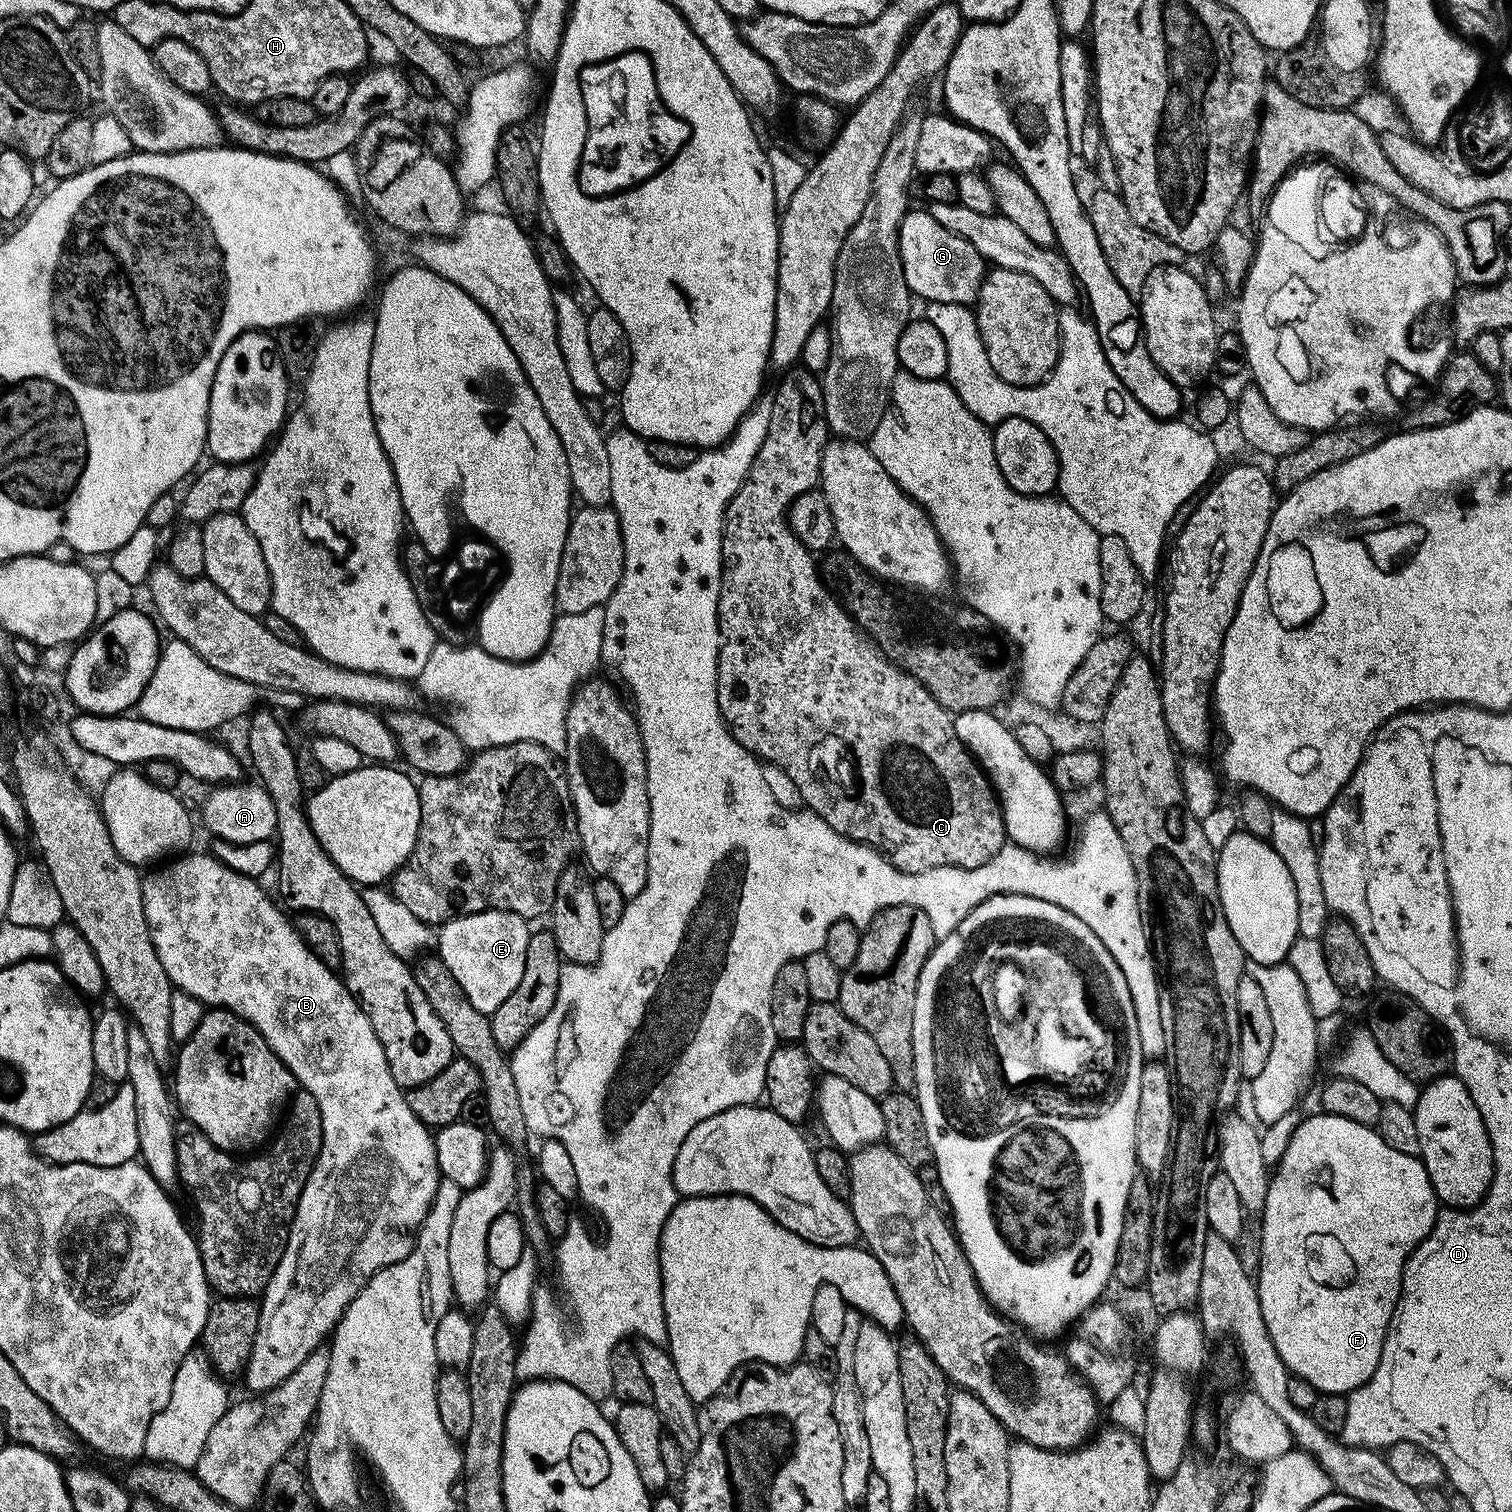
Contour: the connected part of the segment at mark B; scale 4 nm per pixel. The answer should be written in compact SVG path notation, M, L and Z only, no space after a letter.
M181 855L181 860L160 868L157 872L145 875L142 880L142 902L146 922L150 930L150 938L154 942L154 950L158 950L158 962L162 962L162 970L170 978L173 989L194 994L204 1005L213 1008L228 1008L235 1016L241 1016L249 1020L253 1026L260 1031L262 1038L278 1054L278 1058L292 1072L297 1085L303 1091L314 1094L314 1102L318 1102L318 1110L322 1114L322 1150L320 1157L316 1159L316 1165L312 1168L310 1178L300 1195L300 1201L296 1207L296 1213L292 1219L292 1225L288 1231L288 1245L282 1254L282 1262L272 1272L272 1277L267 1286L264 1287L262 1299L259 1301L260 1321L258 1322L258 1334L254 1334L254 1346L250 1350L248 1366L242 1373L242 1380L248 1383L249 1393L263 1394L272 1388L277 1388L310 1354L315 1348L321 1347L336 1331L342 1314L358 1298L358 1294L374 1278L374 1274L383 1268L389 1268L394 1262L402 1262L410 1254L414 1243L414 1233L419 1229L420 1224L426 1218L430 1206L434 1202L434 1194L438 1190L440 1181L440 1167L436 1157L436 1141L428 1125L423 1124L418 1117L410 1110L406 1099L405 1089L395 1084L394 1076L390 1066L387 1064L386 1054L382 1050L382 1042L378 1042L378 1034L374 1034L374 1026L370 1026L370 1018L360 1008L359 1002L350 994L343 979L336 976L312 953L312 948L307 939L300 935L295 923L280 913L281 905L275 899L271 900L257 881L251 876L243 876L218 862L215 856Z

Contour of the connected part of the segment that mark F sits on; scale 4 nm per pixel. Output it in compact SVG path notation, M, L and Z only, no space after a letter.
M1315 1114L1316 1116L1305 1115L1300 1121L1298 1130L1294 1130L1294 1138L1290 1138L1290 1146L1286 1146L1286 1154L1282 1154L1280 1163L1275 1165L1274 1171L1271 1173L1268 1182L1268 1193L1266 1194L1266 1206L1262 1213L1264 1221L1260 1224L1260 1273L1255 1273L1254 1279L1256 1281L1256 1293L1258 1294L1258 1302L1262 1310L1262 1318L1266 1324L1266 1330L1270 1336L1270 1342L1274 1344L1274 1350L1278 1352L1278 1358L1282 1358L1282 1362L1288 1367L1289 1373L1294 1376L1301 1376L1306 1378L1306 1382L1310 1382L1316 1387L1317 1393L1321 1392L1338 1392L1347 1394L1353 1392L1355 1388L1361 1388L1368 1379L1374 1374L1374 1370L1378 1366L1378 1358L1382 1354L1382 1346L1384 1339L1388 1333L1390 1326L1390 1318L1396 1309L1396 1303L1400 1297L1400 1287L1402 1286L1402 1274L1404 1273L1404 1263L1408 1261L1408 1255L1412 1253L1430 1234L1430 1230L1434 1226L1436 1217L1438 1215L1438 1201L1430 1178L1426 1174L1424 1164L1421 1160L1414 1156L1407 1156L1406 1154L1398 1154L1398 1150L1394 1150L1390 1146L1386 1146L1386 1142L1380 1137L1379 1132L1375 1127L1367 1124L1359 1124L1358 1122L1350 1122L1350 1118L1342 1118L1341 1116L1329 1116L1327 1114Z

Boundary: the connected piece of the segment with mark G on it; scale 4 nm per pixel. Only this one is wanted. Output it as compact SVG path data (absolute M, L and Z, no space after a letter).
M914 208L904 216L900 224L899 252L903 274L913 297L920 299L921 296L924 302L934 304L971 305L975 301L980 283L984 281L986 261L966 238L958 238L958 234L937 222L931 211L918 212Z

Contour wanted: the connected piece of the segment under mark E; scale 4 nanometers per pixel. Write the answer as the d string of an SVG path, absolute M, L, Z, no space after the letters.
M492 909L459 916L441 925L436 936L436 952L474 1008L490 1016L510 998L522 978L531 933L531 925L524 917Z

